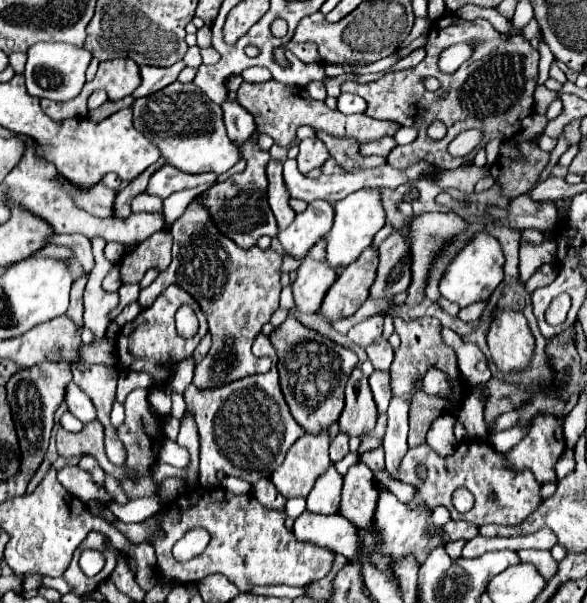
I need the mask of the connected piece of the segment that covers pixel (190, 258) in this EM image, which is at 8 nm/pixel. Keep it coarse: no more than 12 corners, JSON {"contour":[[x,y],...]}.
{"contour":[[196,197],[170,227],[170,285],[202,307],[212,347],[194,385],[270,369],[250,347],[278,309],[282,255],[240,249]]}

